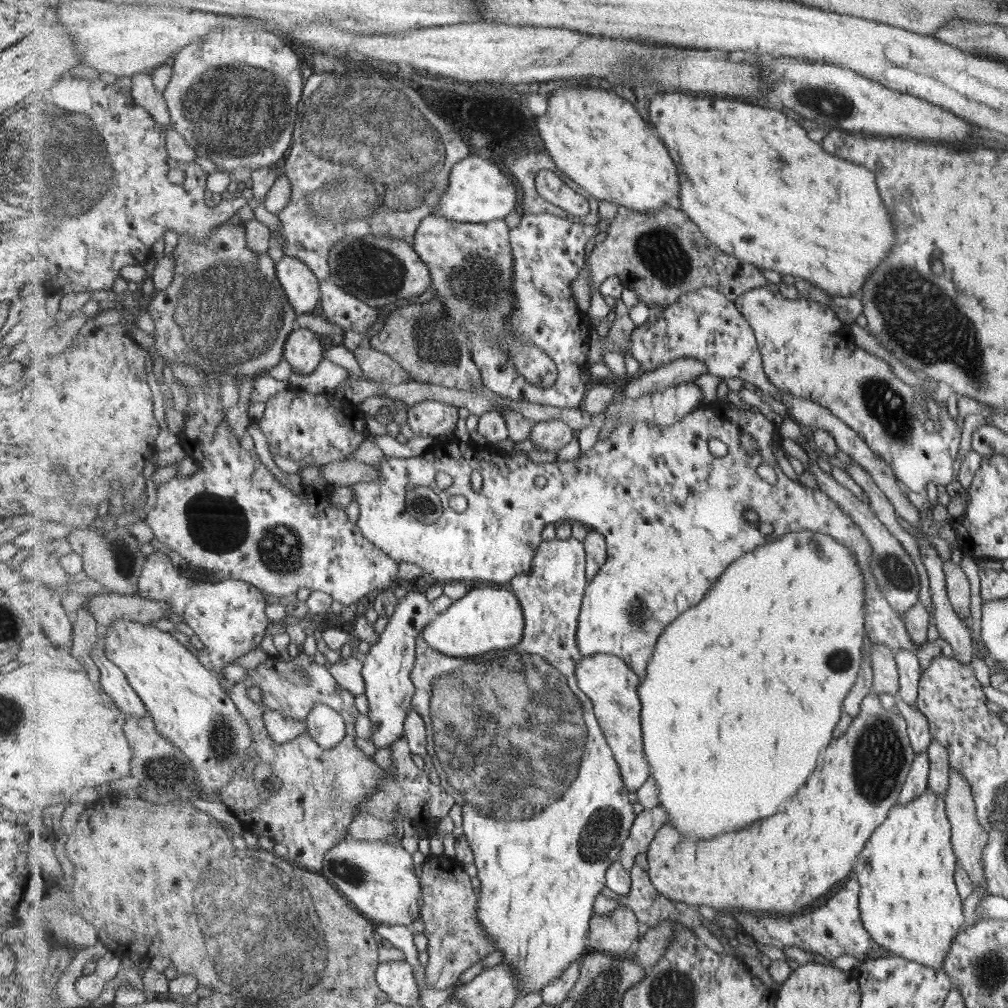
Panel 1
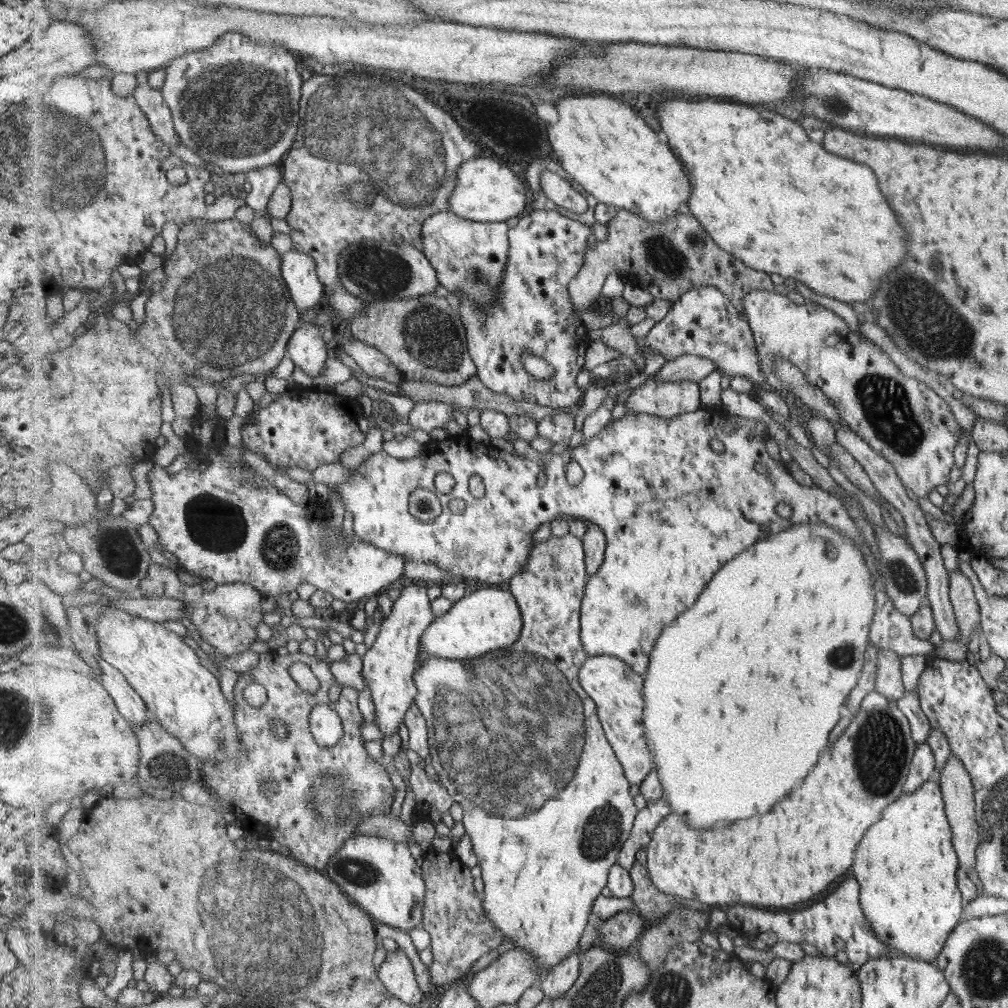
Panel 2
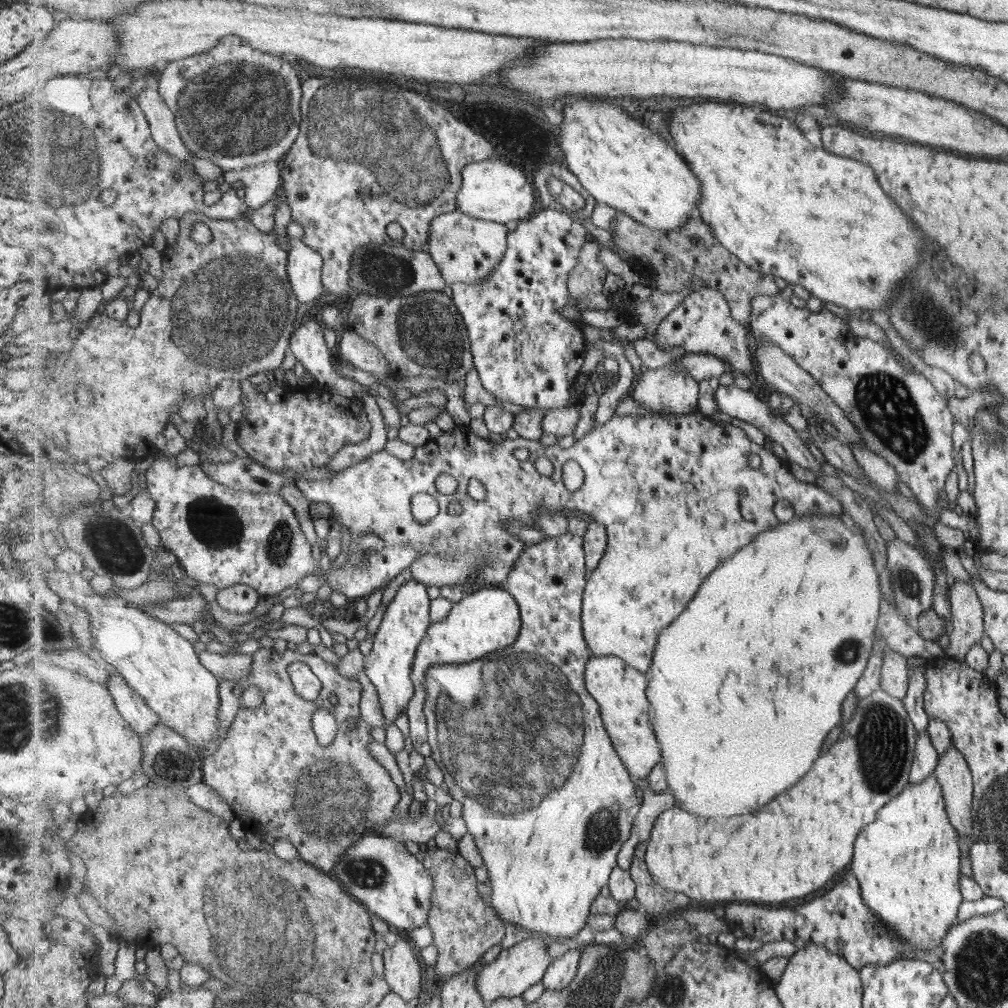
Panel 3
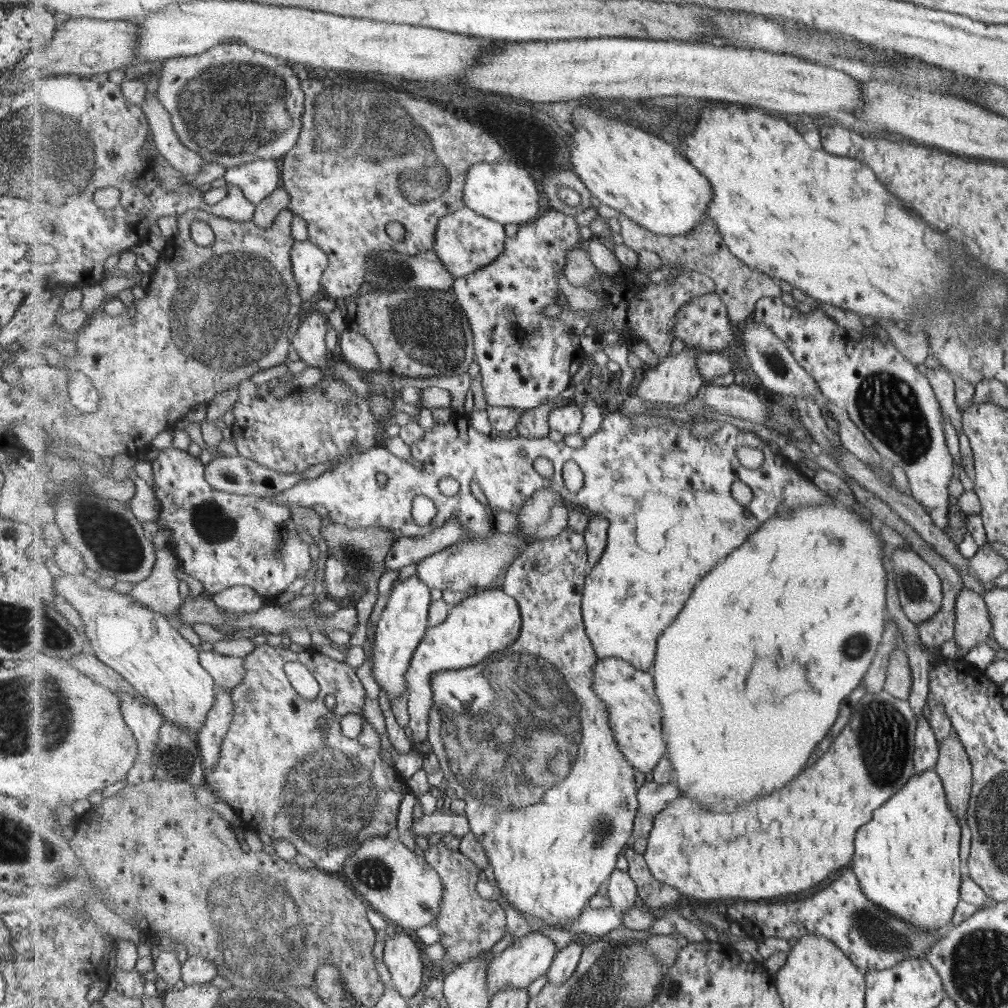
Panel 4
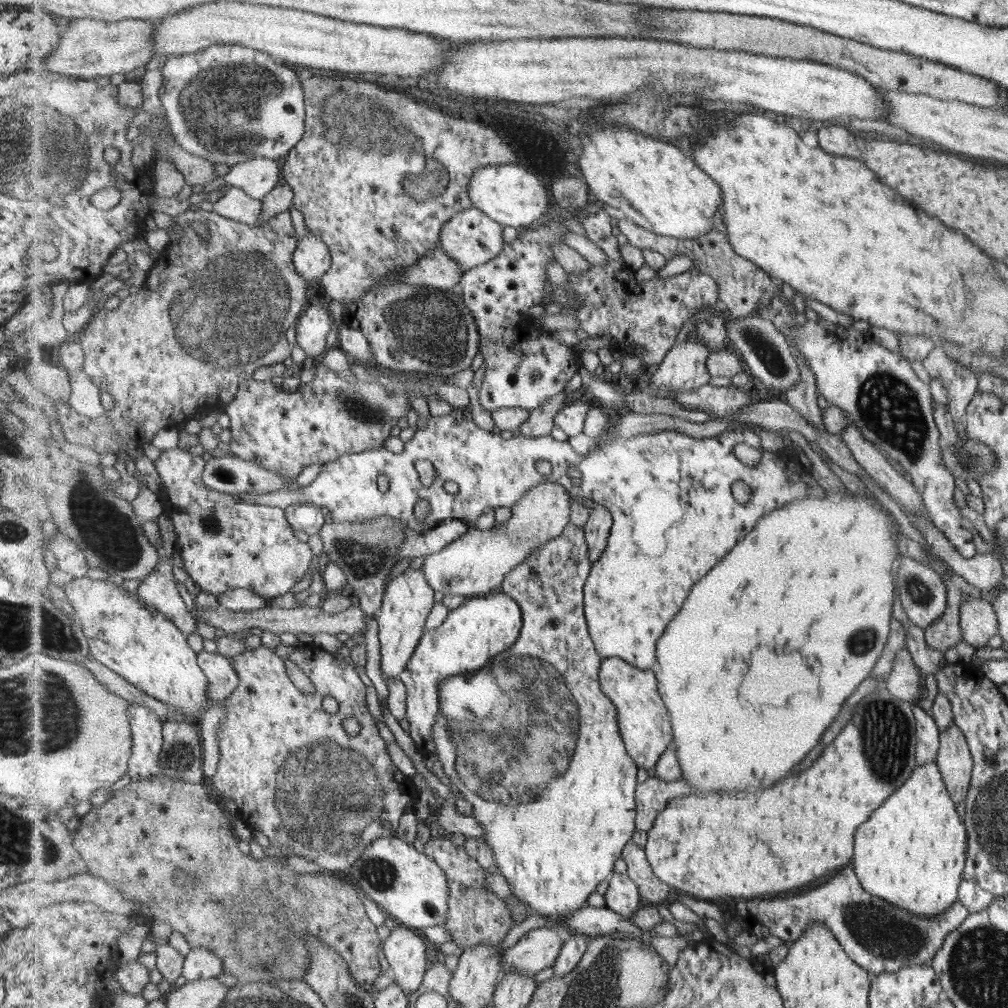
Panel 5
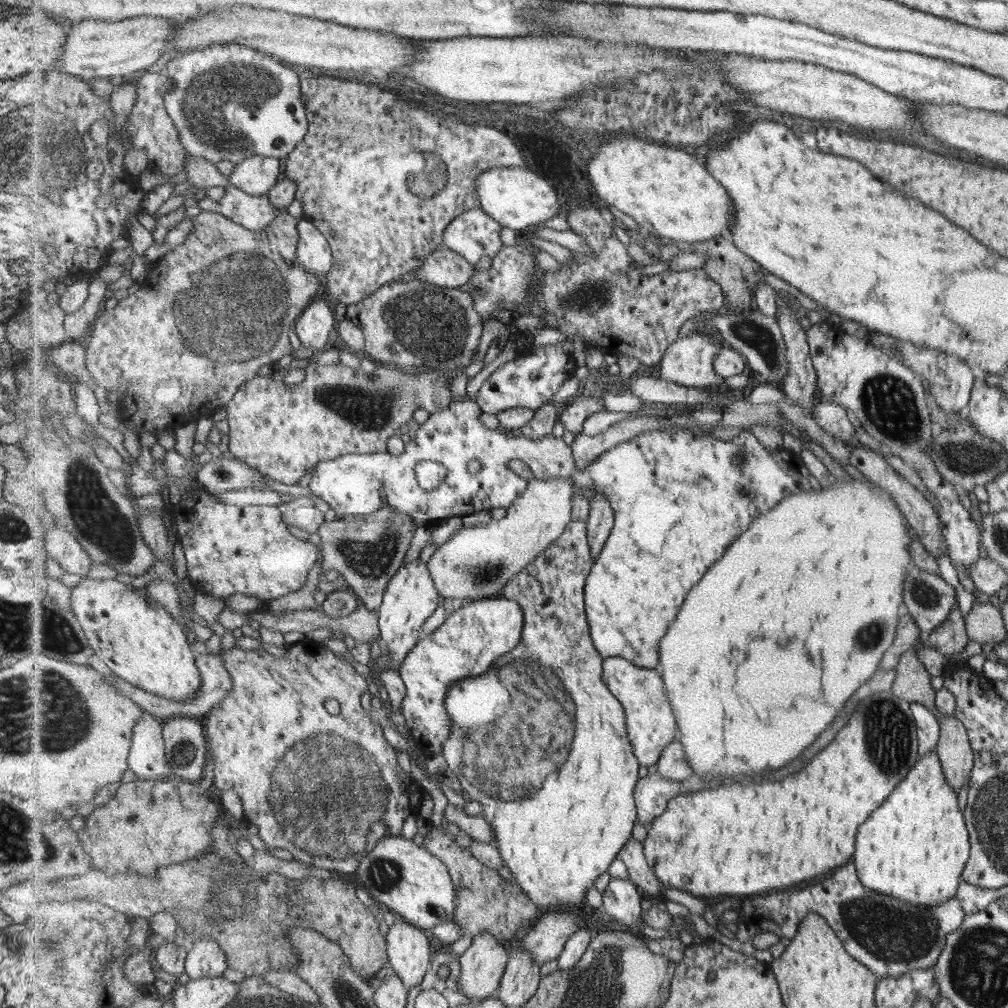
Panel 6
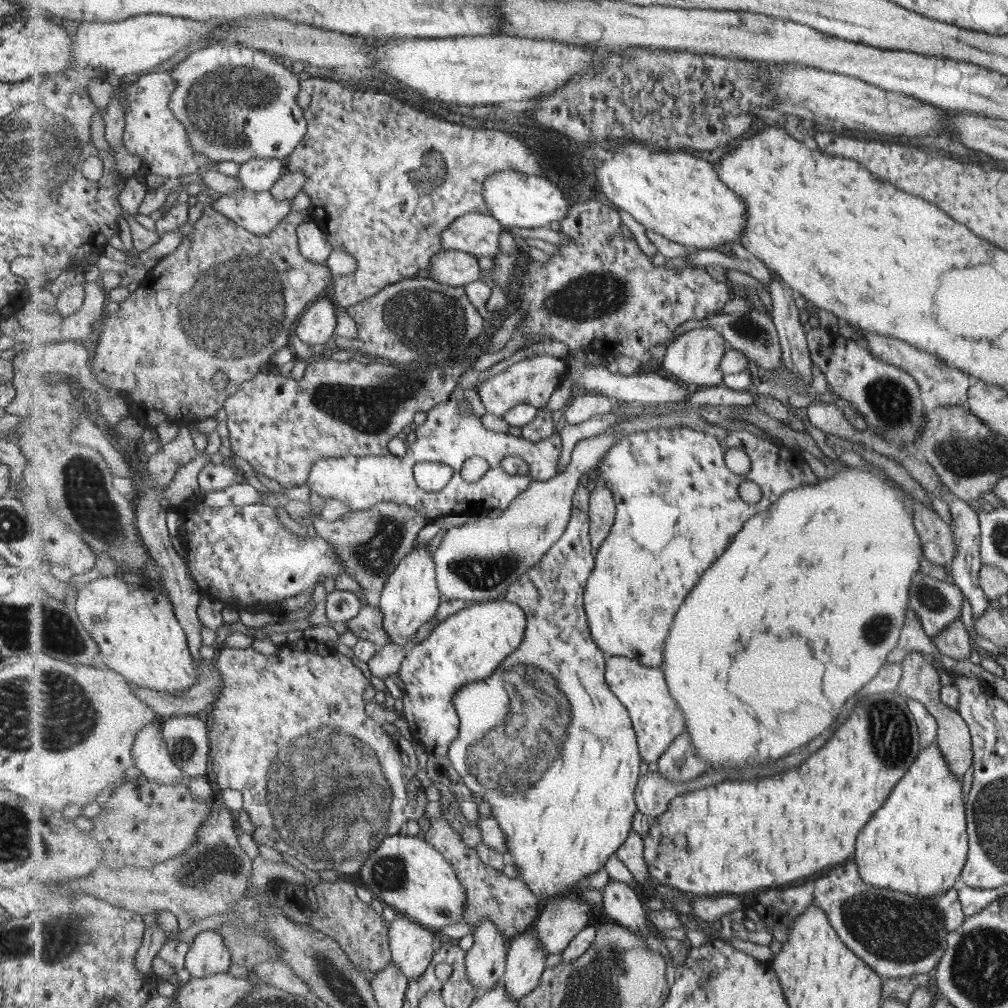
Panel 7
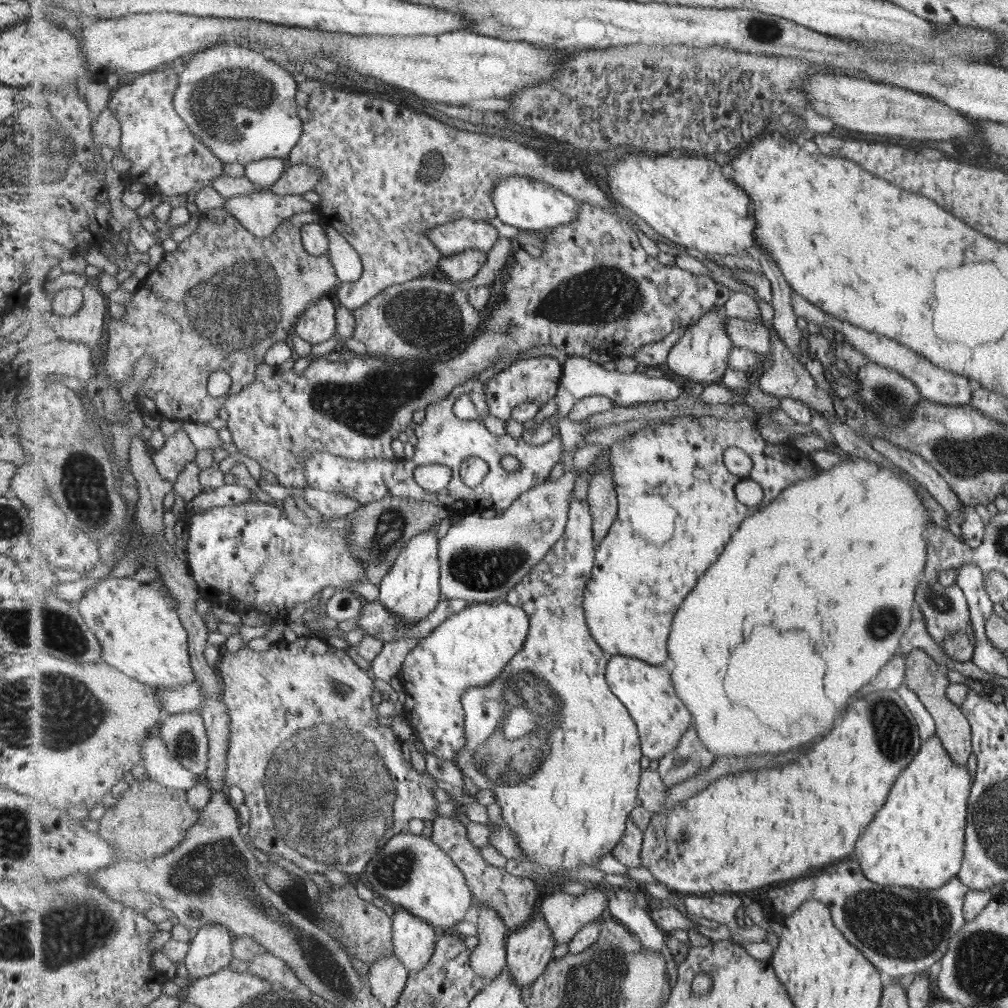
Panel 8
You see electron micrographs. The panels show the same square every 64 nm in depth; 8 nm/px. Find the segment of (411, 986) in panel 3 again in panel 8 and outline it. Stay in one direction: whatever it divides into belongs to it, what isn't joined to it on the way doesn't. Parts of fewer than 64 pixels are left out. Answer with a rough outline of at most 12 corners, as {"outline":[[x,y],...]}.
{"outline":[[400,907],[392,921],[395,956],[409,974],[438,945],[435,926]]}

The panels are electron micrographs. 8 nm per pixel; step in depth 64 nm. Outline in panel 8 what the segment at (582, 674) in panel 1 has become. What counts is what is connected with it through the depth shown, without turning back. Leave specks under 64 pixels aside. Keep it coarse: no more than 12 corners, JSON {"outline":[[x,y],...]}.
{"outline":[[610,657],[606,679],[659,761],[694,724],[669,666]]}

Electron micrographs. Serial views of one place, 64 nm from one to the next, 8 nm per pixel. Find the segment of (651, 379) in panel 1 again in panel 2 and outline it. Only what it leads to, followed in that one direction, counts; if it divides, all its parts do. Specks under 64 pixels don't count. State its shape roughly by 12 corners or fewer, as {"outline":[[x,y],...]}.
{"outline":[[685,354],[656,372],[659,382],[701,382],[715,362]]}

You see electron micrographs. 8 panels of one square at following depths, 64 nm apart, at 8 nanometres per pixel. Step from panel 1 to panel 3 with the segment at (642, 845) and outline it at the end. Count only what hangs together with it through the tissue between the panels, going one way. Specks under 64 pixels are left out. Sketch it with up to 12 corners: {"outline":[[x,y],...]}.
{"outline":[[669,788],[643,790],[632,835],[618,854],[630,870],[637,846],[650,840],[658,816],[676,804]]}

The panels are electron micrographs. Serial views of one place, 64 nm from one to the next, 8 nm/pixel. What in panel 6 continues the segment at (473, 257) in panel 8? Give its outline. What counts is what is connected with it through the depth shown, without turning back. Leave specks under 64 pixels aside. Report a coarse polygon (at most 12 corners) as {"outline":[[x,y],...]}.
{"outline":[[447,246],[410,278],[457,289],[477,266]]}

